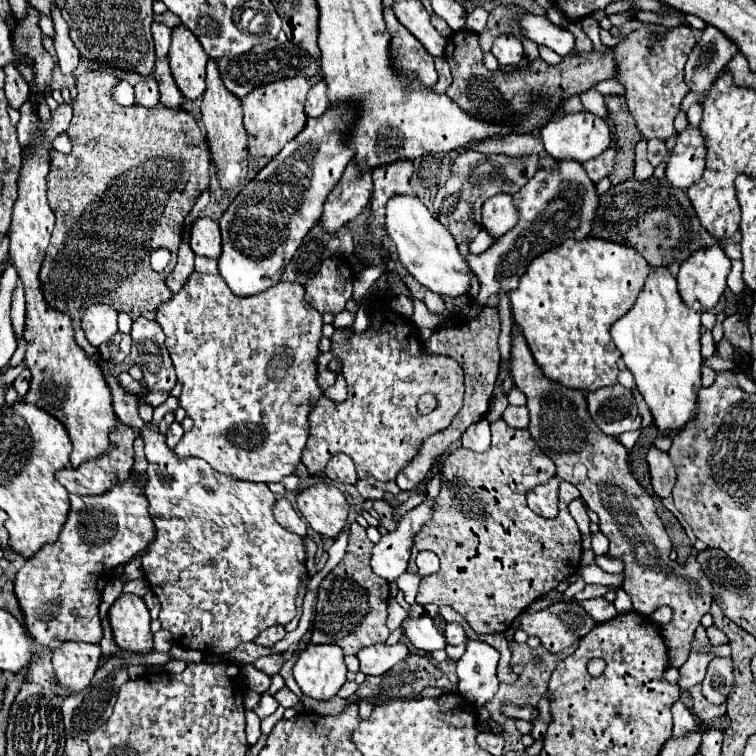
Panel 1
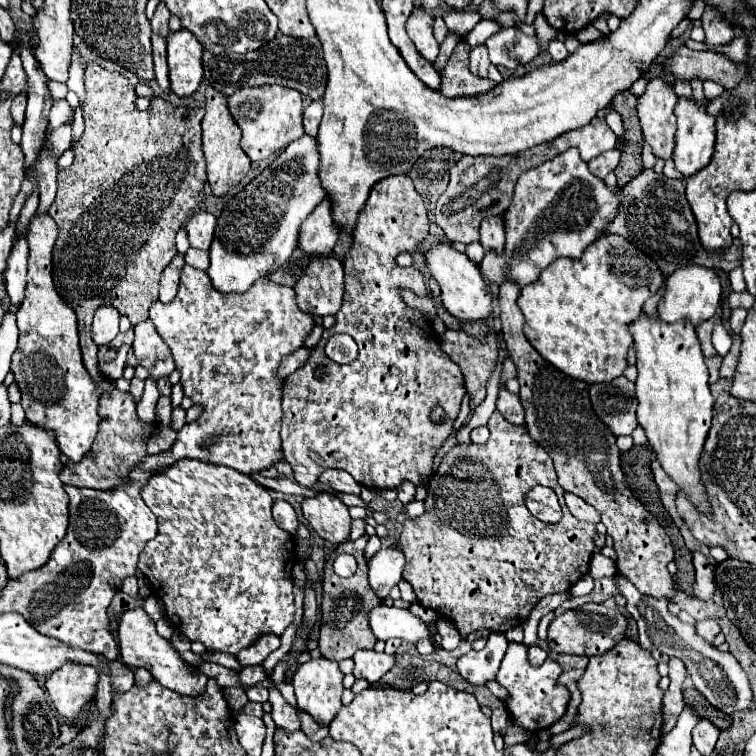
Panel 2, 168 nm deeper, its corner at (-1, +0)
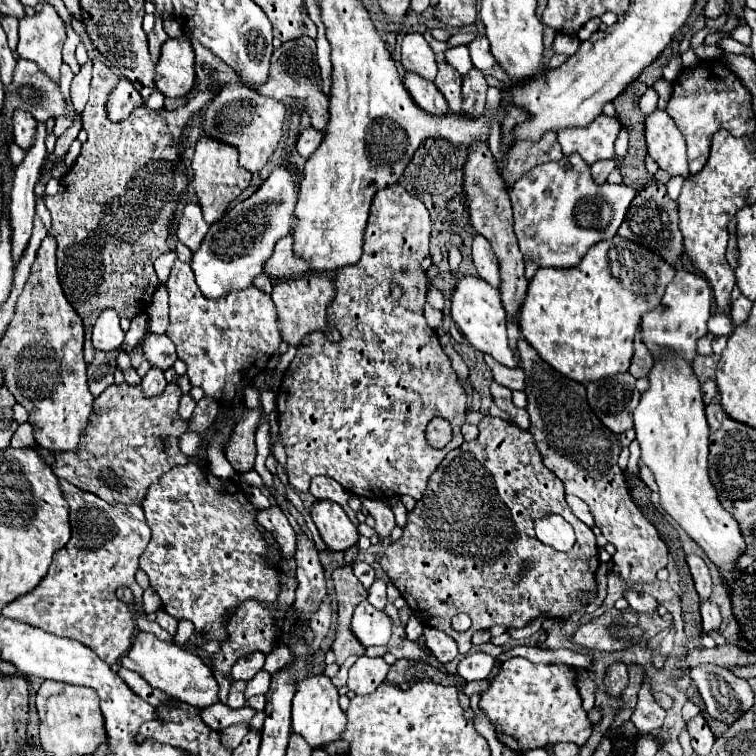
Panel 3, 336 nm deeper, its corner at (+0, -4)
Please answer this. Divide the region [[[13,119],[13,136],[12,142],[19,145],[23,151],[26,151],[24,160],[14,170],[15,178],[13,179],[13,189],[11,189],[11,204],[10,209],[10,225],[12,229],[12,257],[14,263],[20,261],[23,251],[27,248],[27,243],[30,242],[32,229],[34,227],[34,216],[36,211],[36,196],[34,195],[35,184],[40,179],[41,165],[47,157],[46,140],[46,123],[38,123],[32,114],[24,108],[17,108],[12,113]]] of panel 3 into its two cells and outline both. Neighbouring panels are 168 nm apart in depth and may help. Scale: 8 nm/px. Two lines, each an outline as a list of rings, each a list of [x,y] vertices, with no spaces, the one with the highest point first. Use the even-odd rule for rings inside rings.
[[[24,108],[15,109],[11,117],[13,119],[12,142],[19,145],[23,151],[28,151],[37,139],[36,132],[38,122],[32,114],[28,112],[28,110],[24,110]]]
[[[38,123],[37,125],[37,139],[32,145],[31,149],[26,151],[24,160],[19,166],[16,166],[14,170],[15,178],[13,179],[13,189],[11,189],[11,204],[10,209],[10,225],[12,229],[12,257],[14,257],[14,263],[20,261],[23,251],[27,248],[27,243],[30,242],[32,229],[34,227],[34,216],[36,211],[36,196],[34,195],[35,184],[40,179],[41,165],[43,160],[47,157],[47,148],[45,146],[46,140],[46,123]]]

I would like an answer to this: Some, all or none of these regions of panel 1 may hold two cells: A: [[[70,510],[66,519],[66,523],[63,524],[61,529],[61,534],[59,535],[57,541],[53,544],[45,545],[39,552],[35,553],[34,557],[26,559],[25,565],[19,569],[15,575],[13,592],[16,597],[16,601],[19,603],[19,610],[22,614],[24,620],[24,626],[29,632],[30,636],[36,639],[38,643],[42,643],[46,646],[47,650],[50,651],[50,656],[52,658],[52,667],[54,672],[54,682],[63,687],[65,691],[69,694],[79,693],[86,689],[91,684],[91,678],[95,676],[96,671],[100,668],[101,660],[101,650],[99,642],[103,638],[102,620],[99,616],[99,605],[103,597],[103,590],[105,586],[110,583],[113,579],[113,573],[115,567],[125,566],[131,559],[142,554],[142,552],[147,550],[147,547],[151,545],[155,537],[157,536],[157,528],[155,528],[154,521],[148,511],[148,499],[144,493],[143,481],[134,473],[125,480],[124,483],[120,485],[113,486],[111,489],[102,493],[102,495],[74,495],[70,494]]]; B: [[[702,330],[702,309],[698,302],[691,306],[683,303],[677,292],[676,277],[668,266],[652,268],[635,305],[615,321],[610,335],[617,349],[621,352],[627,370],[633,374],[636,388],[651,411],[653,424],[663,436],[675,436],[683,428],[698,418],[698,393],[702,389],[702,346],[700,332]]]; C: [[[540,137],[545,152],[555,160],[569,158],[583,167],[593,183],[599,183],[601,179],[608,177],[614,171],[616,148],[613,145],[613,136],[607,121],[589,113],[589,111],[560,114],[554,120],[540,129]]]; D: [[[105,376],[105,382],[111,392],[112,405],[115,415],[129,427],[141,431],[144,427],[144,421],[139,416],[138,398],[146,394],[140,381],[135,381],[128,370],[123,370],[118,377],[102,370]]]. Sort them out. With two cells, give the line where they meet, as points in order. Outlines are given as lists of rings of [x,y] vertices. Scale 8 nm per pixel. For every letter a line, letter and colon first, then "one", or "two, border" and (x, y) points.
A: two, border (98, 644), (66, 640), (50, 651)
B: one
C: two, border (612, 145), (596, 156), (581, 163)
D: two, border (117, 377), (118, 384), (136, 399)

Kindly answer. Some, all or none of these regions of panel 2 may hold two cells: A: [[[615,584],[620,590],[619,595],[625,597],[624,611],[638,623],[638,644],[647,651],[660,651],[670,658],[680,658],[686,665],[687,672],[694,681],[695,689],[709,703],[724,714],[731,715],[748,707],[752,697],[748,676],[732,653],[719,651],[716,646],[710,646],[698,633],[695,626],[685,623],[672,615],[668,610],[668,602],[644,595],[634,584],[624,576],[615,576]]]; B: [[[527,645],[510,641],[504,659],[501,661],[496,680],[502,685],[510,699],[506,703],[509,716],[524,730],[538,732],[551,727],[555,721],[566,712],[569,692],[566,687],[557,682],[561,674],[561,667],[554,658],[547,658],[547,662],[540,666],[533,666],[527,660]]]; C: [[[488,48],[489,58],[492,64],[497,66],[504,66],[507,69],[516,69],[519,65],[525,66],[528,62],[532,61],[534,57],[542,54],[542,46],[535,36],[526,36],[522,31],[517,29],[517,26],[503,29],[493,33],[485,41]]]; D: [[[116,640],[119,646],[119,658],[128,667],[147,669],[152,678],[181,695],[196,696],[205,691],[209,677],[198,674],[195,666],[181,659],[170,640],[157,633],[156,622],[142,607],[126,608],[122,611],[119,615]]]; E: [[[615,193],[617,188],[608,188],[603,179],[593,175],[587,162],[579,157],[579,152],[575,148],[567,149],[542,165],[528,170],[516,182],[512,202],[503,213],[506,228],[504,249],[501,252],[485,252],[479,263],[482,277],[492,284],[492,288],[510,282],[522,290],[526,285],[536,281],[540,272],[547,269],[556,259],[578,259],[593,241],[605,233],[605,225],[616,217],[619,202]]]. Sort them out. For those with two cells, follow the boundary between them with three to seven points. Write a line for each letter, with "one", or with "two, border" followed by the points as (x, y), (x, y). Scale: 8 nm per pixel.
A: one
B: one
C: one
D: one
E: one

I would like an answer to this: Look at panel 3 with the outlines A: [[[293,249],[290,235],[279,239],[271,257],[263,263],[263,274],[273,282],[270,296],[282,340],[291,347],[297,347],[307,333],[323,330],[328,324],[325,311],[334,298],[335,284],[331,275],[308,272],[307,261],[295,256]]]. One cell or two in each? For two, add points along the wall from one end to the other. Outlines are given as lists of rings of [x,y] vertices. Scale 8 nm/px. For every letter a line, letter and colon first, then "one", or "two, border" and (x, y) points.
A: two, border (308, 272), (294, 279), (278, 279), (273, 283)

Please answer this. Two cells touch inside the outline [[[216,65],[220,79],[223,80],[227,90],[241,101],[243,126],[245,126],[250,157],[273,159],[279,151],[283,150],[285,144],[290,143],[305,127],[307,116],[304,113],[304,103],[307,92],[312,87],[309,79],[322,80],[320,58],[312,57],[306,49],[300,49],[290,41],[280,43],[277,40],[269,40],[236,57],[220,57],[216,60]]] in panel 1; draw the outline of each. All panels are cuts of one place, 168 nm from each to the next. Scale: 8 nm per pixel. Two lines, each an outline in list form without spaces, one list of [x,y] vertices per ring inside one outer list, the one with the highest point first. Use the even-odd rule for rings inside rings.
[[[269,40],[236,57],[220,57],[216,60],[216,65],[225,87],[239,100],[253,89],[282,79],[306,77],[308,80],[322,80],[320,58],[312,57],[306,49],[300,49],[290,41],[280,43],[277,40]]]
[[[292,77],[260,86],[240,99],[243,109],[243,126],[247,135],[247,147],[250,157],[273,157],[283,150],[295,136],[304,129],[307,116],[304,103],[311,85],[306,77]]]

